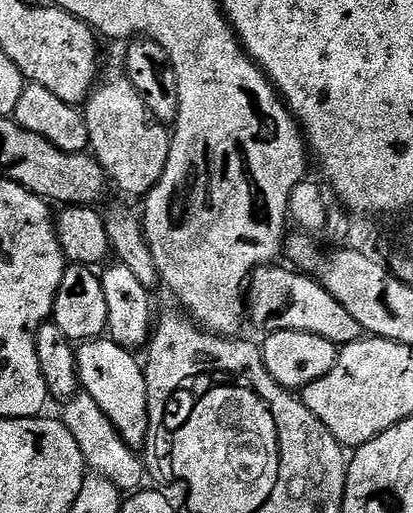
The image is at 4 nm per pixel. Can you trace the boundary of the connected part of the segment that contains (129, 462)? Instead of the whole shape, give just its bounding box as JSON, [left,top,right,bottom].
[63,393,147,493]

